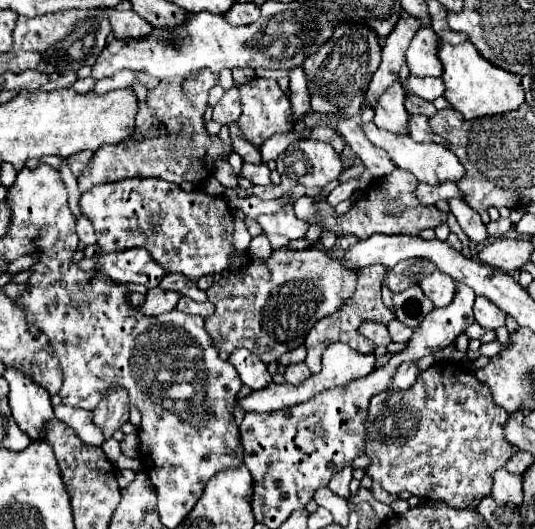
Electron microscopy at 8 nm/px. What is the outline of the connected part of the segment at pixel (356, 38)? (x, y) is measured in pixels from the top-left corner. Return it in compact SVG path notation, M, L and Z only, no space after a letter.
M338 26L332 38L304 62L308 90L312 94L312 110L338 116L354 116L366 100L366 86L380 66L380 40L366 26Z

